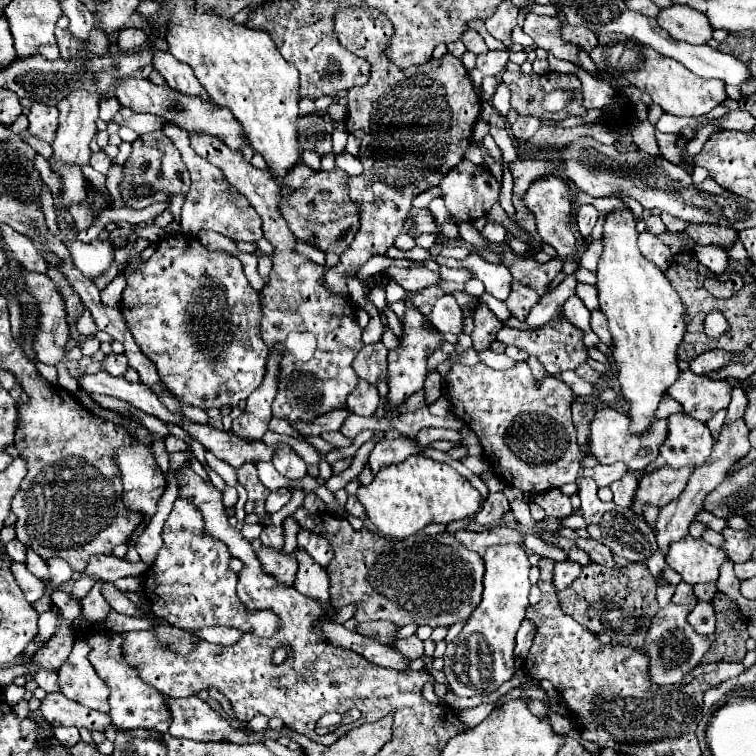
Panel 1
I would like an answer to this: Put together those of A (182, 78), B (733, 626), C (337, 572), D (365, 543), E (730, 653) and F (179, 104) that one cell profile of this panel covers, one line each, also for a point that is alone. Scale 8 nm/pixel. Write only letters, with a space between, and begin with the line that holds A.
A
B E
C D
F

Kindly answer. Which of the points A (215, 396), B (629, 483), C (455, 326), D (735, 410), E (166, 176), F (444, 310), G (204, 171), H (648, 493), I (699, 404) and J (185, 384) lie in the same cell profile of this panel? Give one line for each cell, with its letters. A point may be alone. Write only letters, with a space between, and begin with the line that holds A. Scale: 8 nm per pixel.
A J
B
C F
D
E
G
H
I

